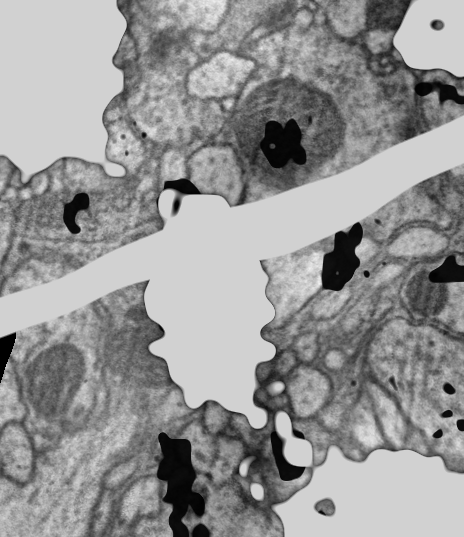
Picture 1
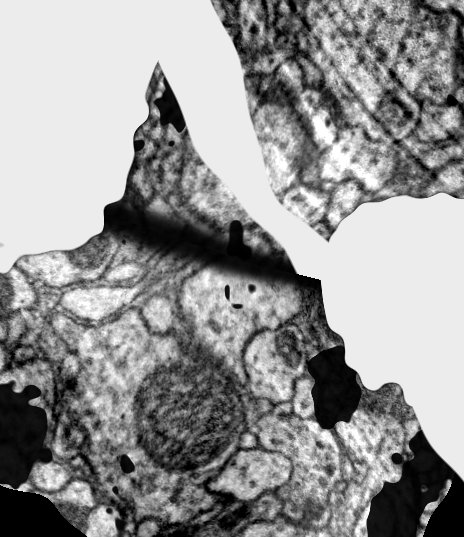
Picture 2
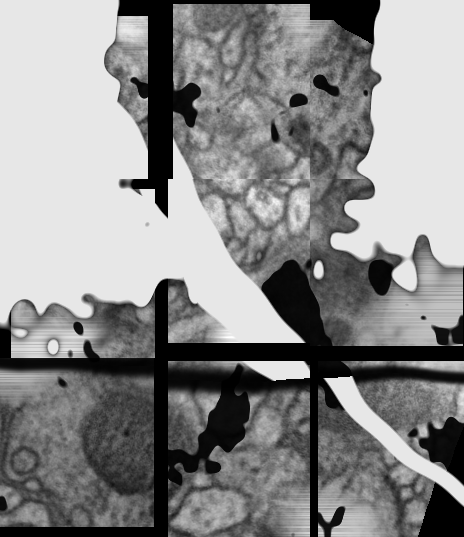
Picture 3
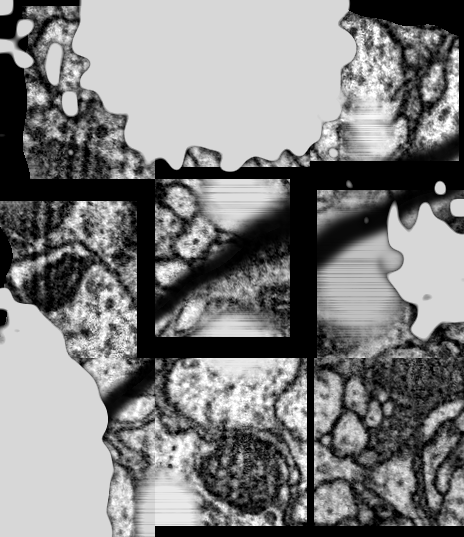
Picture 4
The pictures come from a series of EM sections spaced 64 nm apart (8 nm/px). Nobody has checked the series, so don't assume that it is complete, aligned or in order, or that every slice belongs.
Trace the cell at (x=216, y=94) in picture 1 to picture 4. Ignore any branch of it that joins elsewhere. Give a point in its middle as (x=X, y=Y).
(x=334, y=501)

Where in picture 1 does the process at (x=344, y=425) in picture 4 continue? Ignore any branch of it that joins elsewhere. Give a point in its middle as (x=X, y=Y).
(x=171, y=175)

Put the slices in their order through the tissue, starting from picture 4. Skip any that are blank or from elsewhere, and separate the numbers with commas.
4, 3, 2, 1

